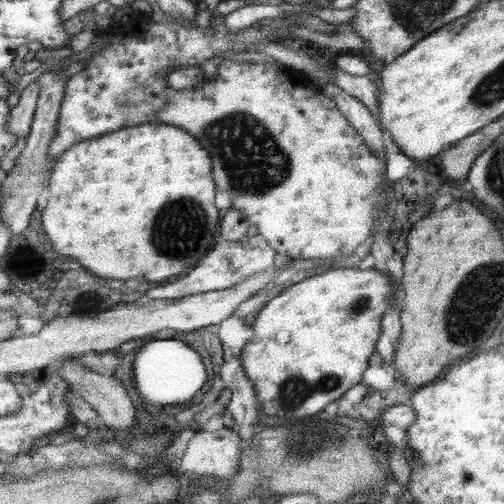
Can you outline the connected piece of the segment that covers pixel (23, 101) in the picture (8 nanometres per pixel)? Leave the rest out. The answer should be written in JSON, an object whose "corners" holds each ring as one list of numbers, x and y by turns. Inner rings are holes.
{"corners":[[34,80,22,92,18,104,12,109,10,129,18,136,29,136,35,122,36,110,41,96,40,82]]}

